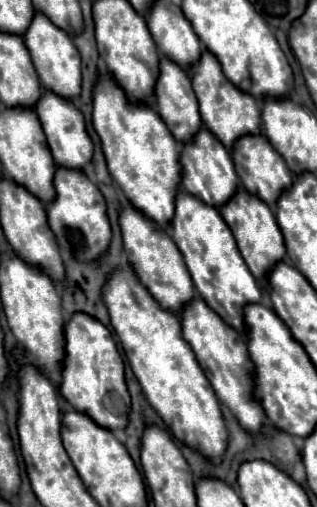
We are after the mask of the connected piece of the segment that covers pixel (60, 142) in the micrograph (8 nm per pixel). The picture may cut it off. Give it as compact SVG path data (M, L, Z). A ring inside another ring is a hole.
M47 89L41 91L41 97L33 107L43 125L47 145L51 149L55 163L69 169L83 169L83 165L89 163L93 157L93 143L85 131L85 121L81 111L73 103L67 103L67 99L59 99L59 95L51 95L51 91Z

